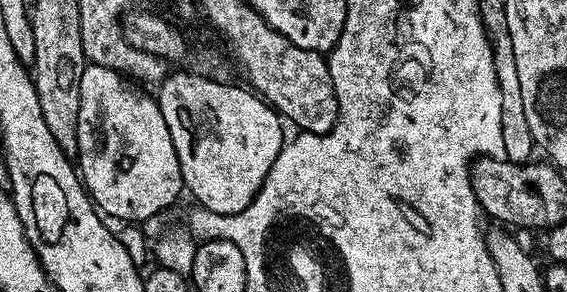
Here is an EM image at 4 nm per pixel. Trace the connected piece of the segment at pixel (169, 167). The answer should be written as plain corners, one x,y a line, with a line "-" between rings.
91,64
85,65
80,87
82,100
78,104
78,148
74,154
78,159
78,173
88,193
92,195
93,203
109,219
119,220
152,218
162,213
167,206
174,205
176,197
184,190
184,177
159,101
153,95
151,98
143,94
139,85
133,84
117,70

